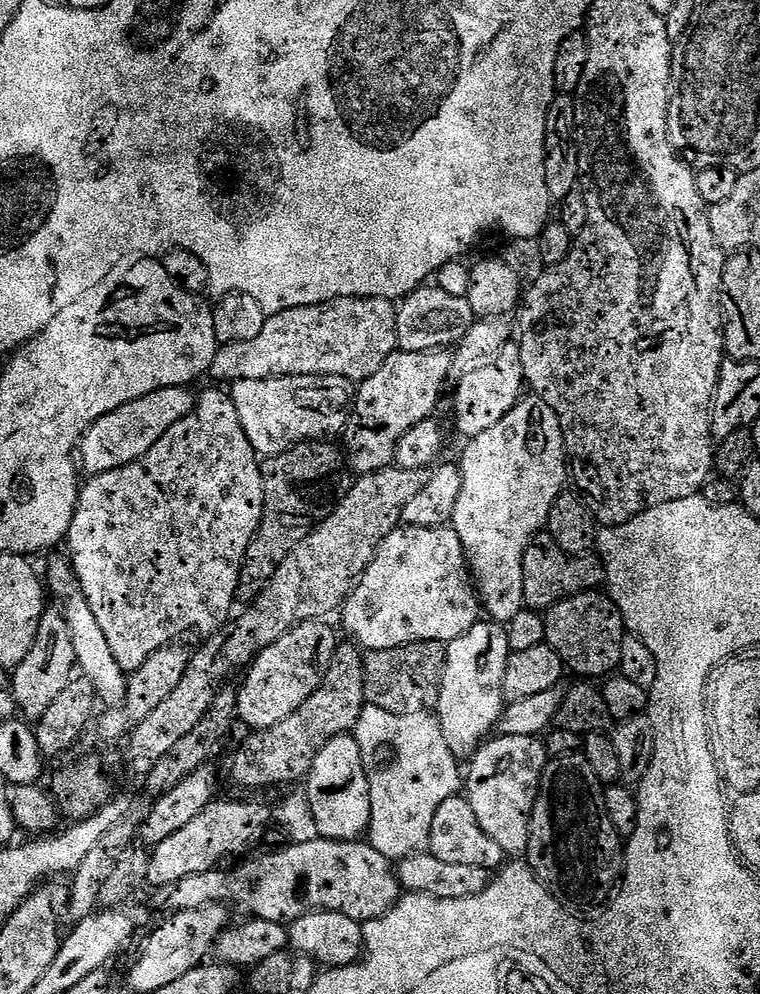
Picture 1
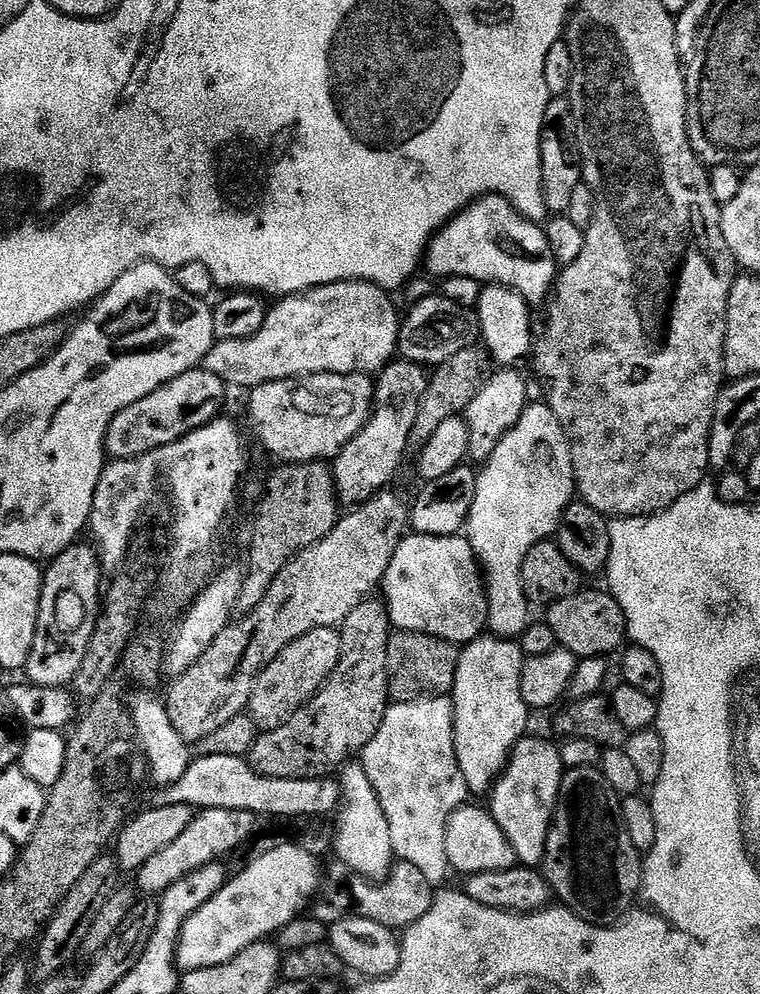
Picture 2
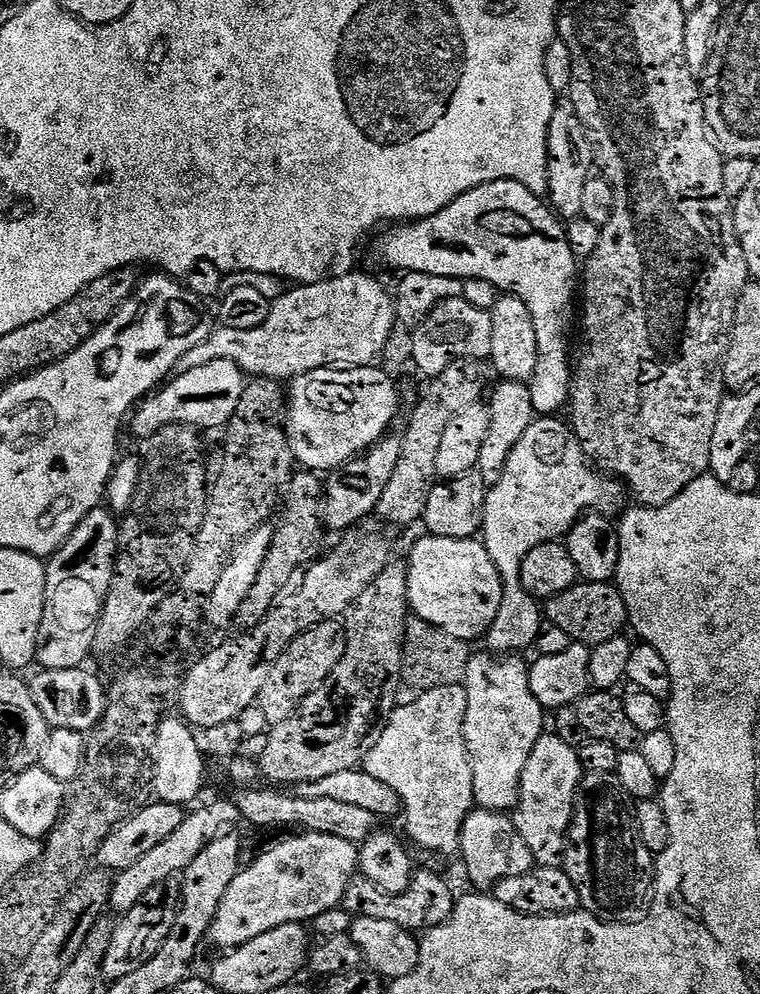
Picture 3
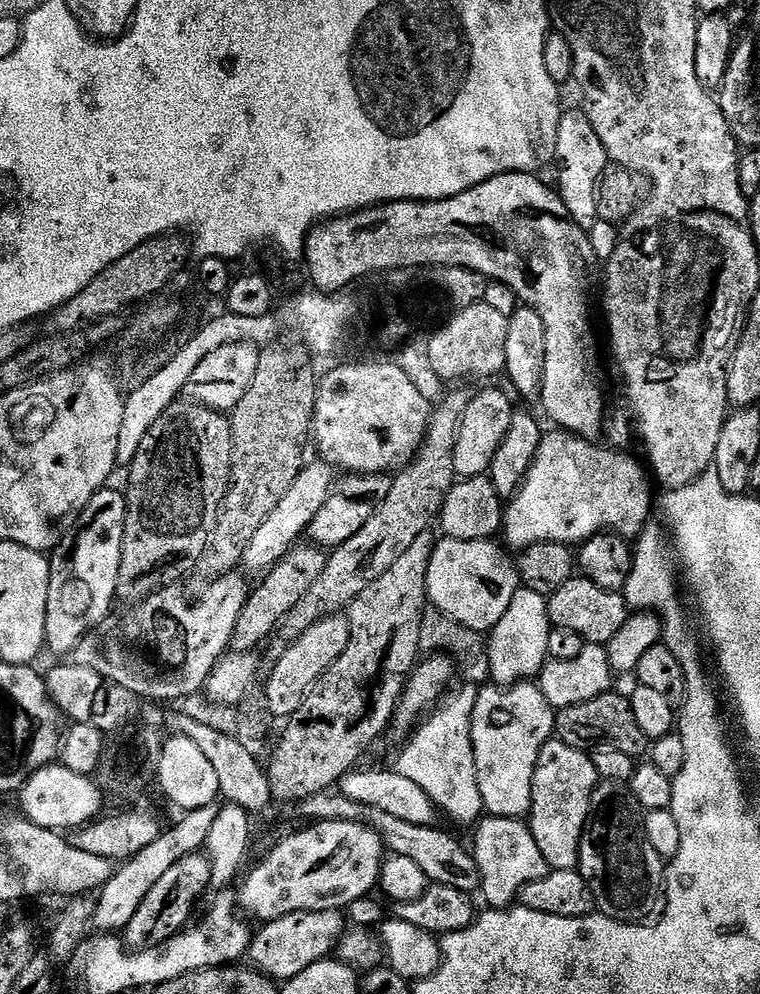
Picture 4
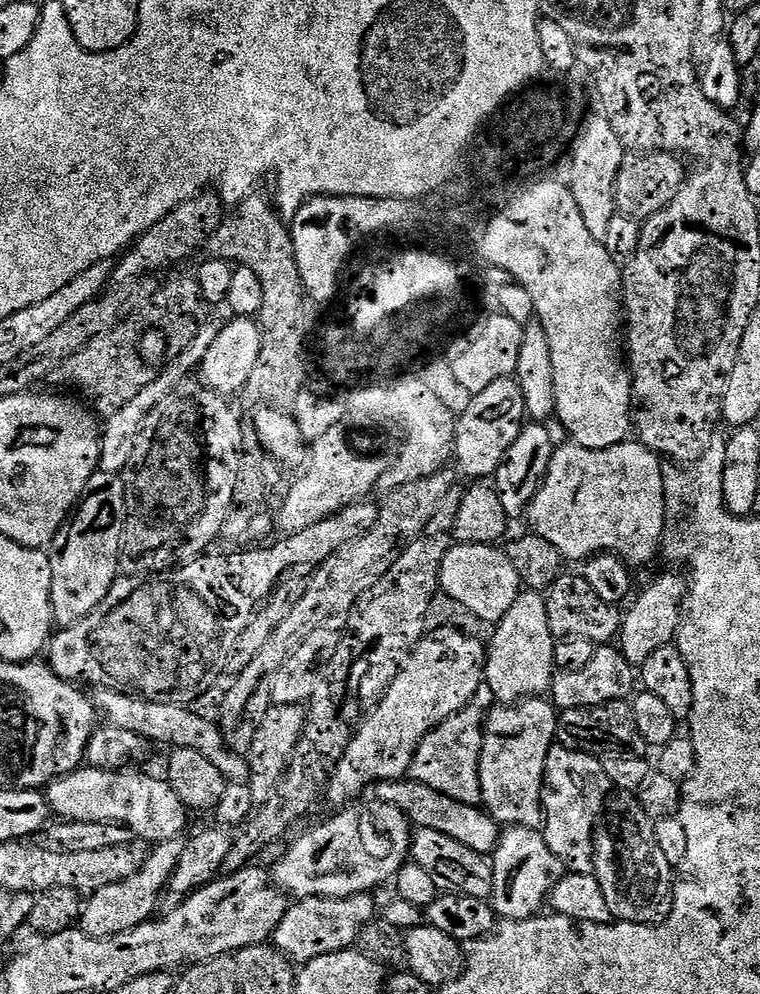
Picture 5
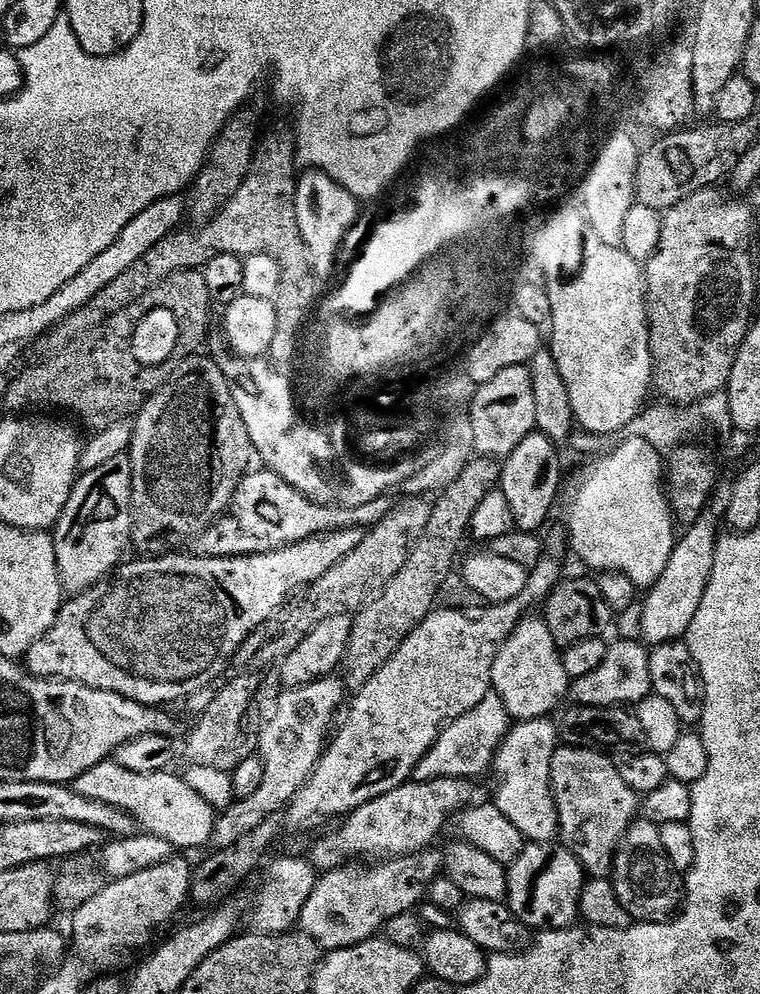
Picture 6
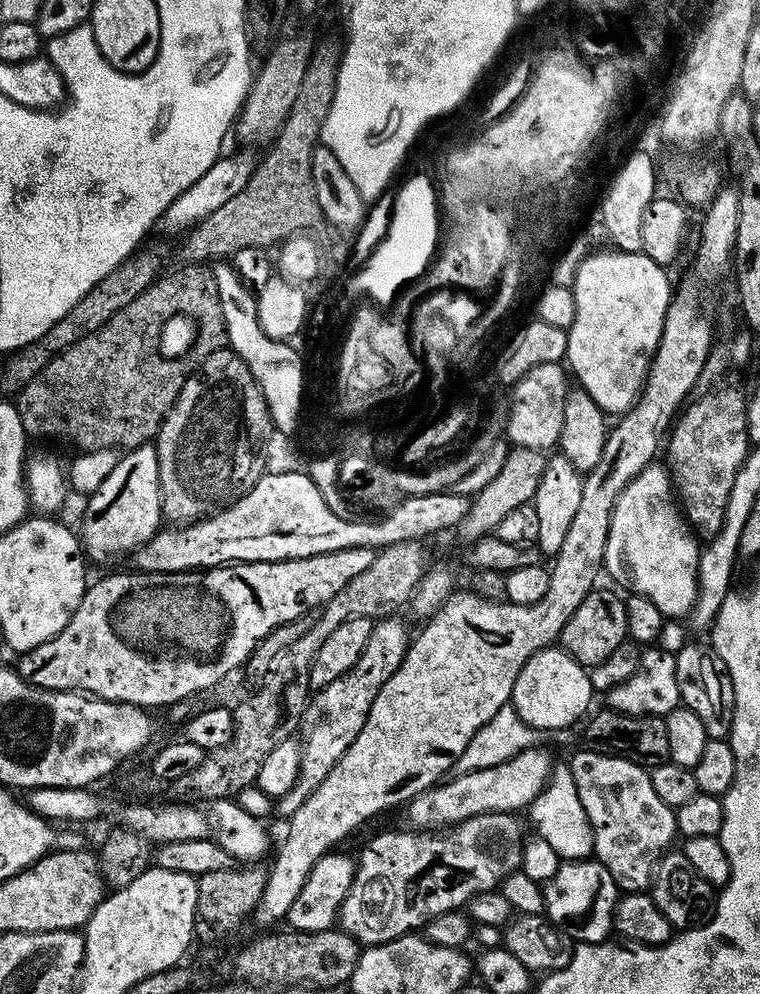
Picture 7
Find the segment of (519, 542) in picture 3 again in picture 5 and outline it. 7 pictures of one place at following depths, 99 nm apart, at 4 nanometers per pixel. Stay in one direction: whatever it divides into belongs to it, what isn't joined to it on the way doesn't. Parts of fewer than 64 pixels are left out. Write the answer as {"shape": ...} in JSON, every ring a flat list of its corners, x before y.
{"shape":[[565,442,564,445,557,447,552,454,552,461,548,466,548,474,545,476,540,489,532,499,526,509,526,520,532,523,531,528,535,535,544,537,551,545,554,545,560,552,565,561,576,560,583,562,589,556,594,556,598,552,613,552,614,555,622,557,629,565,644,564,647,560,652,560,661,551,661,540,664,530,664,496,663,496,663,476,660,469,660,459,656,453,650,451,645,444,639,442,625,442,615,444,609,448,583,448,580,444]]}

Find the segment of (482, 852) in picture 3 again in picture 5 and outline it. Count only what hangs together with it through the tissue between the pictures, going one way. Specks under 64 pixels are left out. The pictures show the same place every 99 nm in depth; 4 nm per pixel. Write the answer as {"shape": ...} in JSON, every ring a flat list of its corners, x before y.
{"shape":[[508,826,499,833,496,847,490,853,492,865,492,895,490,903,497,917,504,920,527,920,541,911,540,903,545,903,553,884,566,872,564,863,546,846,543,835,535,828]]}

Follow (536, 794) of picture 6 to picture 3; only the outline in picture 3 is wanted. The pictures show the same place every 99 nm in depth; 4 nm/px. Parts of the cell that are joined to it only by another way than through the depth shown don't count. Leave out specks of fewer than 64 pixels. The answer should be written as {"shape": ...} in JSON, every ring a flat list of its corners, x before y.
{"shape":[[487,654,488,656,473,655,468,662,468,668,464,671,464,693,468,696,468,705,464,711,464,746,468,749,468,765,472,768,472,789,474,790,474,798,476,804,482,808,488,808,492,812,507,813,509,810,515,809,517,799,520,795,520,775,526,766,526,762,530,758,530,754,534,750,534,746,538,742,540,736,545,735,544,716,546,709,540,705,538,698,534,698,534,694,530,690,528,682,529,665,524,664,523,655,520,654]]}

